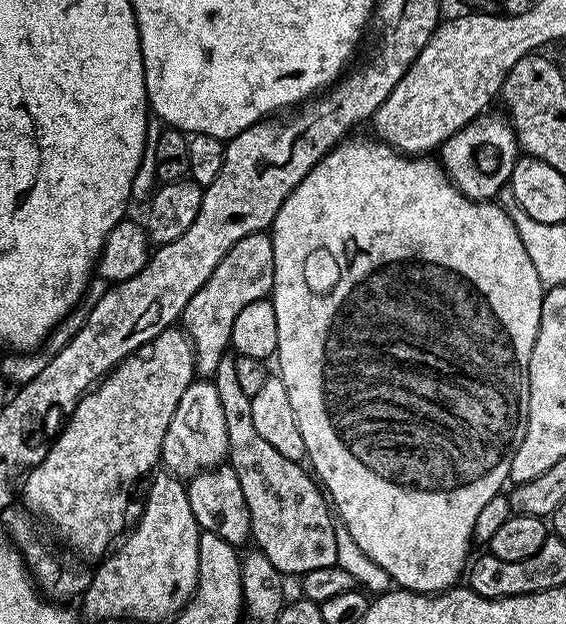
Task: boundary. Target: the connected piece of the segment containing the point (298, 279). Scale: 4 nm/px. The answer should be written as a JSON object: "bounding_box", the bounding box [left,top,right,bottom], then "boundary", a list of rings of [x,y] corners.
{"bounding_box":[271,138,546,594],"boundary":[[[346,138],[334,146],[315,165],[311,174],[307,174],[307,178],[303,178],[303,182],[299,182],[299,186],[295,186],[295,190],[291,190],[291,194],[287,194],[283,206],[279,206],[279,214],[275,214],[271,225],[273,238],[273,291],[271,299],[275,306],[275,319],[279,325],[279,342],[275,353],[278,368],[276,371],[280,375],[283,386],[287,386],[287,398],[291,398],[291,410],[295,410],[295,422],[299,422],[299,434],[303,434],[303,446],[308,463],[313,463],[314,469],[312,468],[312,471],[315,473],[316,479],[323,485],[336,515],[345,523],[347,530],[350,531],[355,542],[359,544],[359,548],[367,554],[367,557],[371,558],[372,562],[378,563],[387,572],[392,583],[398,589],[426,594],[448,592],[460,581],[457,580],[460,576],[462,579],[463,573],[466,571],[467,561],[470,559],[469,544],[471,545],[473,540],[475,518],[479,515],[479,510],[483,509],[487,502],[490,502],[506,487],[511,470],[511,458],[515,458],[515,450],[519,450],[519,442],[523,442],[523,434],[527,430],[529,363],[531,362],[531,350],[535,346],[535,338],[539,334],[546,289],[541,283],[539,274],[535,274],[535,265],[531,263],[531,258],[527,258],[527,250],[523,250],[523,238],[519,238],[519,232],[515,230],[509,215],[501,209],[500,203],[468,200],[449,181],[449,176],[440,163],[428,155],[407,156],[395,151],[391,145],[376,138],[353,139]]]}

